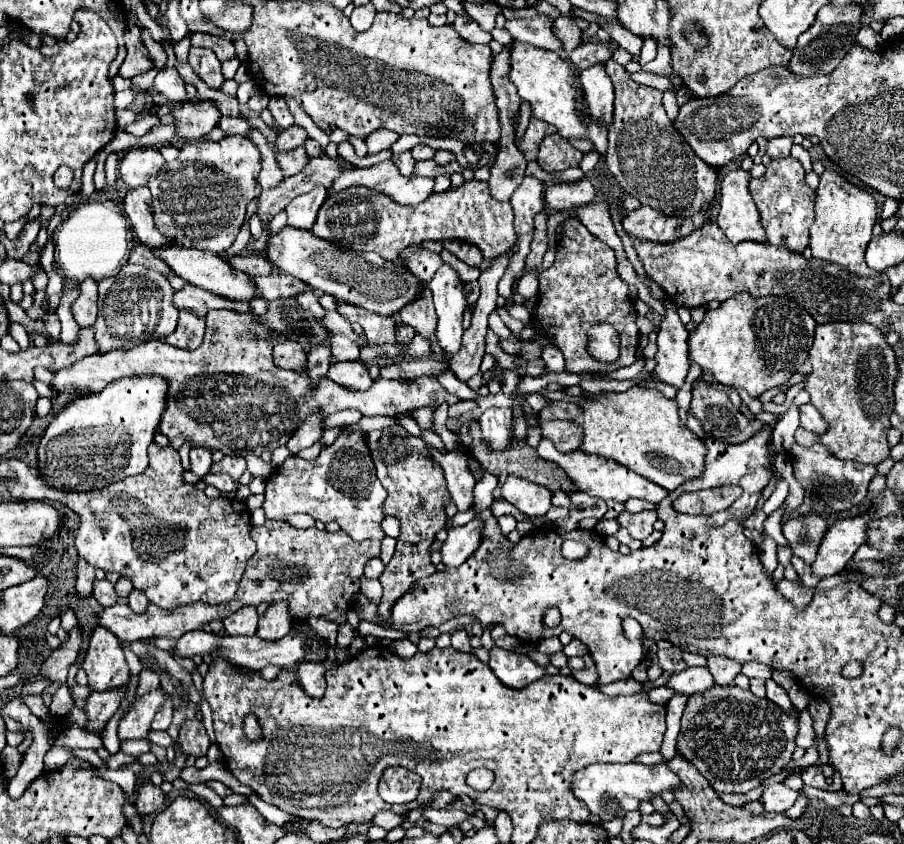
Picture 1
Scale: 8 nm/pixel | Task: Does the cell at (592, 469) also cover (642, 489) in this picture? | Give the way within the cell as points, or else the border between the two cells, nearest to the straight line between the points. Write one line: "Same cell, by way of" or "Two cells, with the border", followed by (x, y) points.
Same cell, by way of (617, 478)

